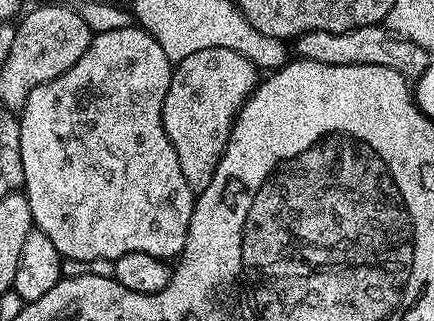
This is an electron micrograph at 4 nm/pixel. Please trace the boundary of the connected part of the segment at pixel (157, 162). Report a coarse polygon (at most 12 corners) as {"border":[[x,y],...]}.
{"border":[[94,35],[19,113],[23,191],[66,260],[180,256],[195,194],[174,65]]}

